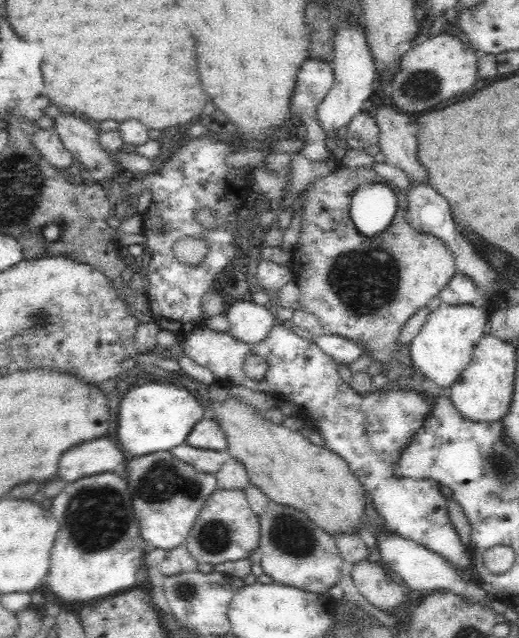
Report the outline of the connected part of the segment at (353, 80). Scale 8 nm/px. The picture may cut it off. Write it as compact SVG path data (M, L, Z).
M342 25L334 32L333 84L318 104L315 114L317 123L324 132L342 130L350 121L362 112L364 101L372 95L372 83L379 80L374 59L369 49L364 27L359 25Z

